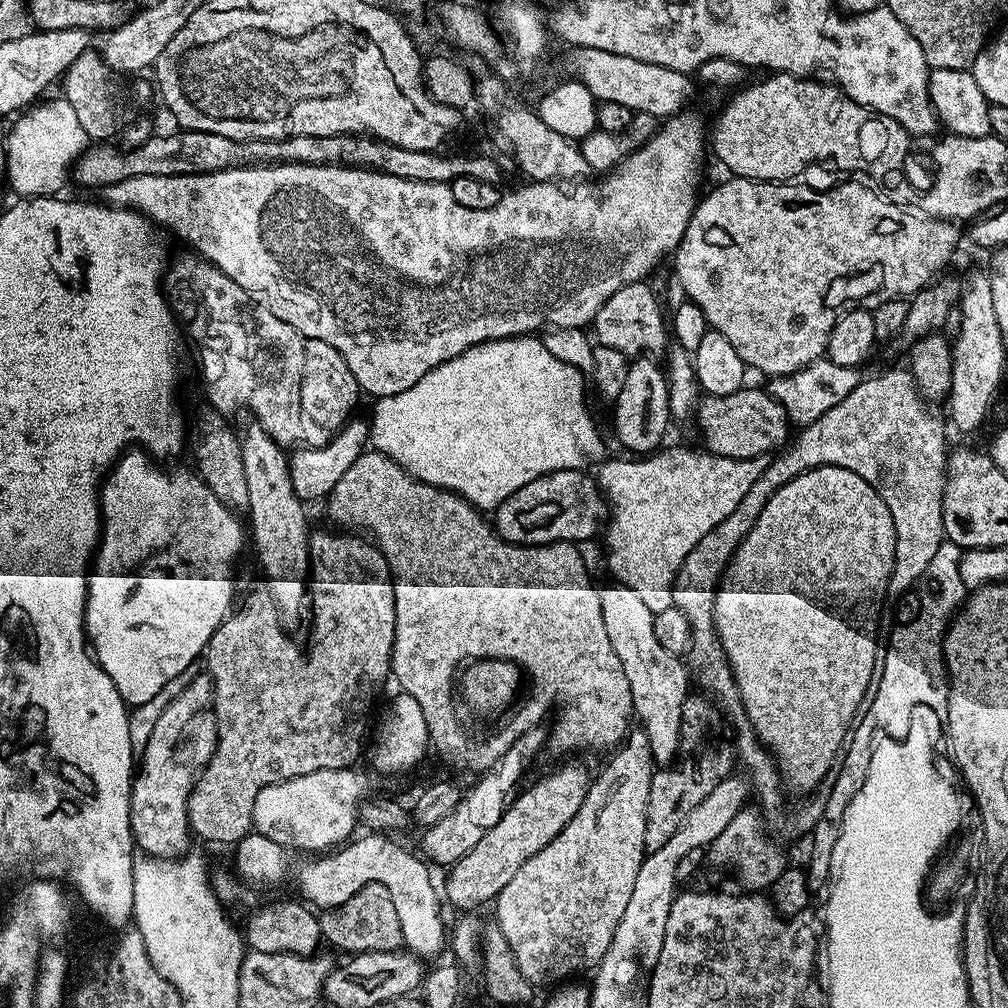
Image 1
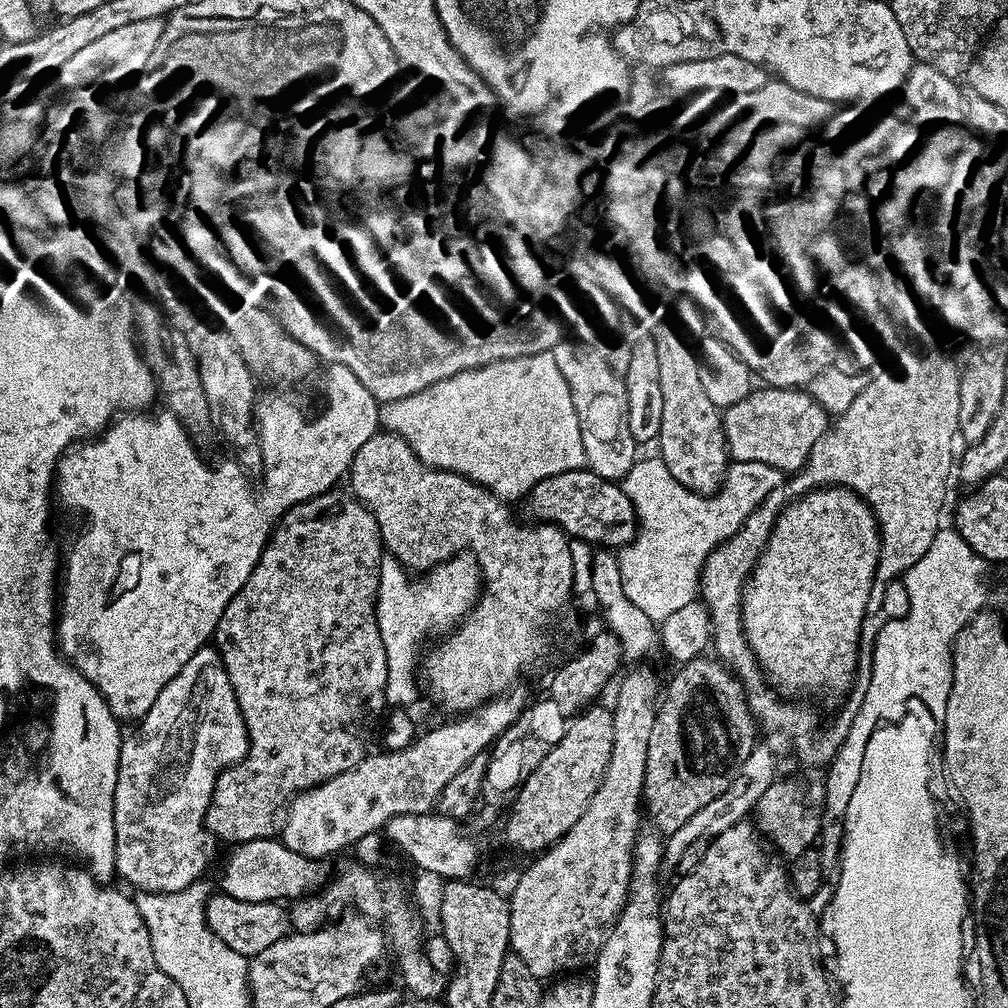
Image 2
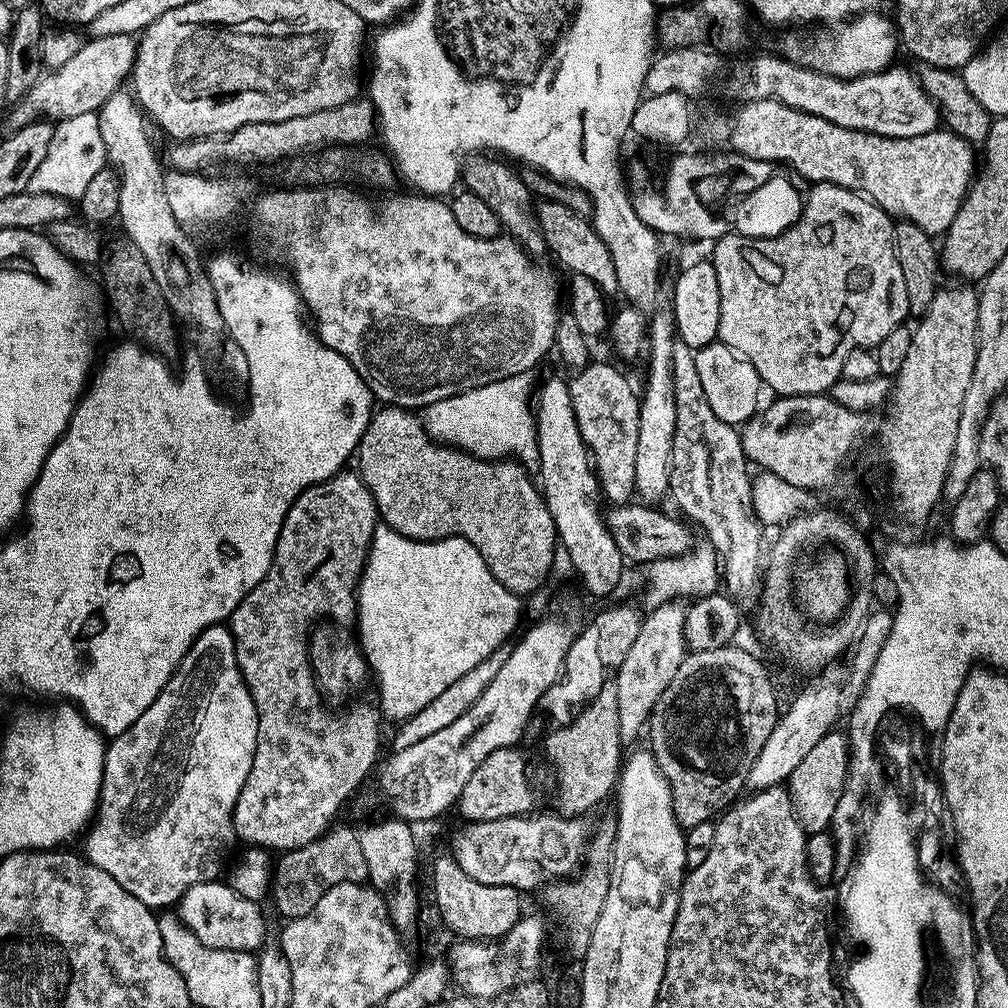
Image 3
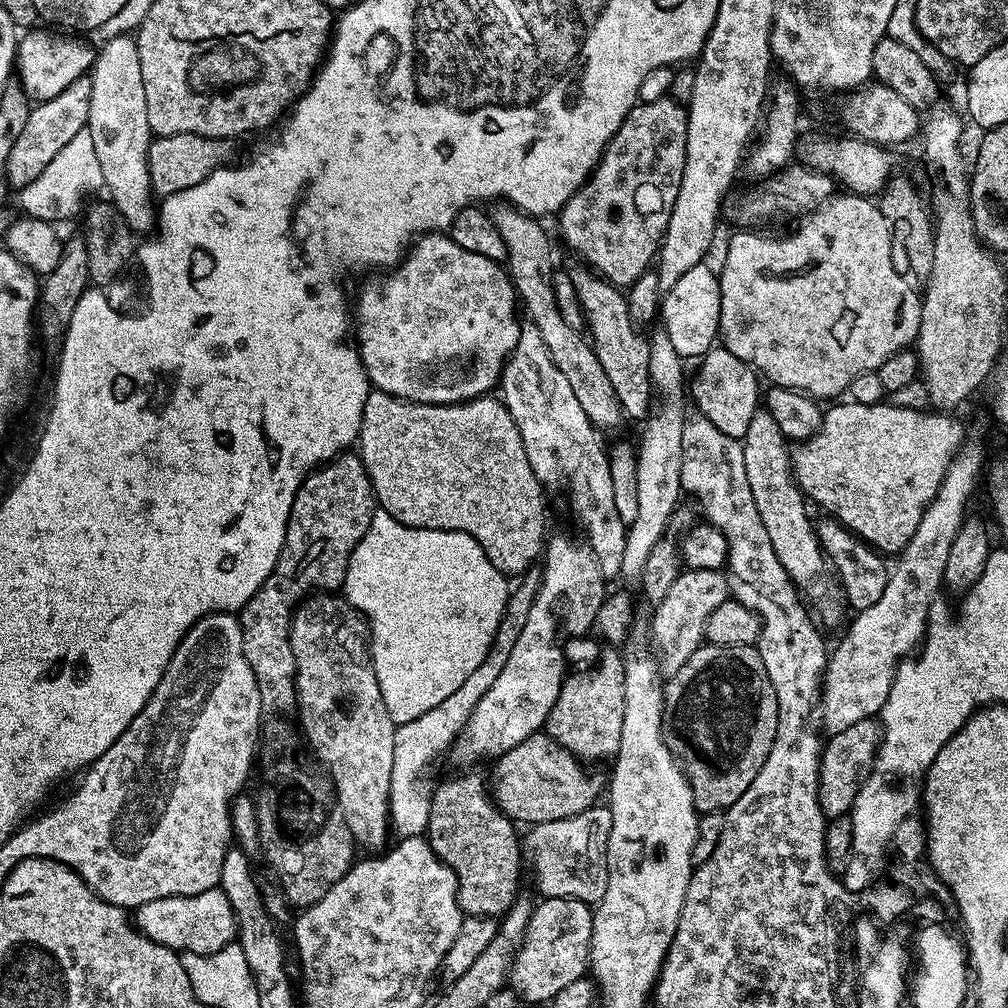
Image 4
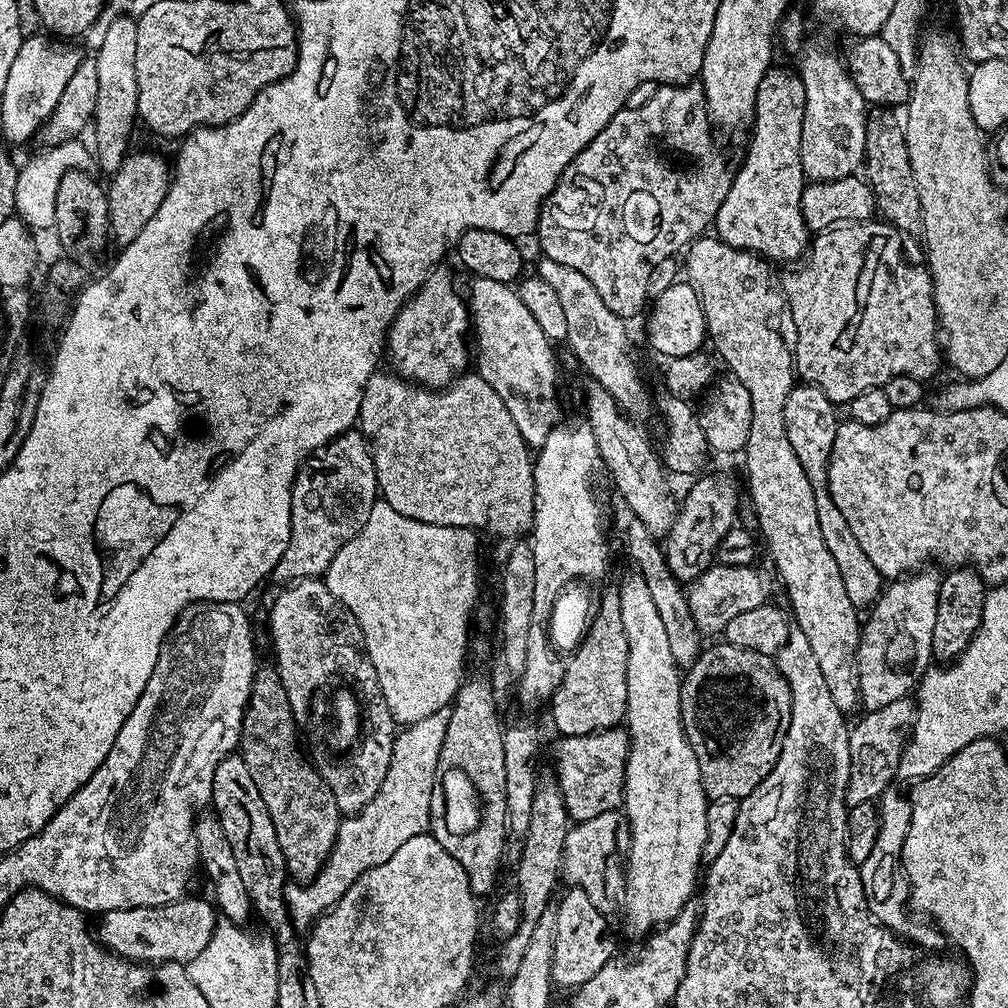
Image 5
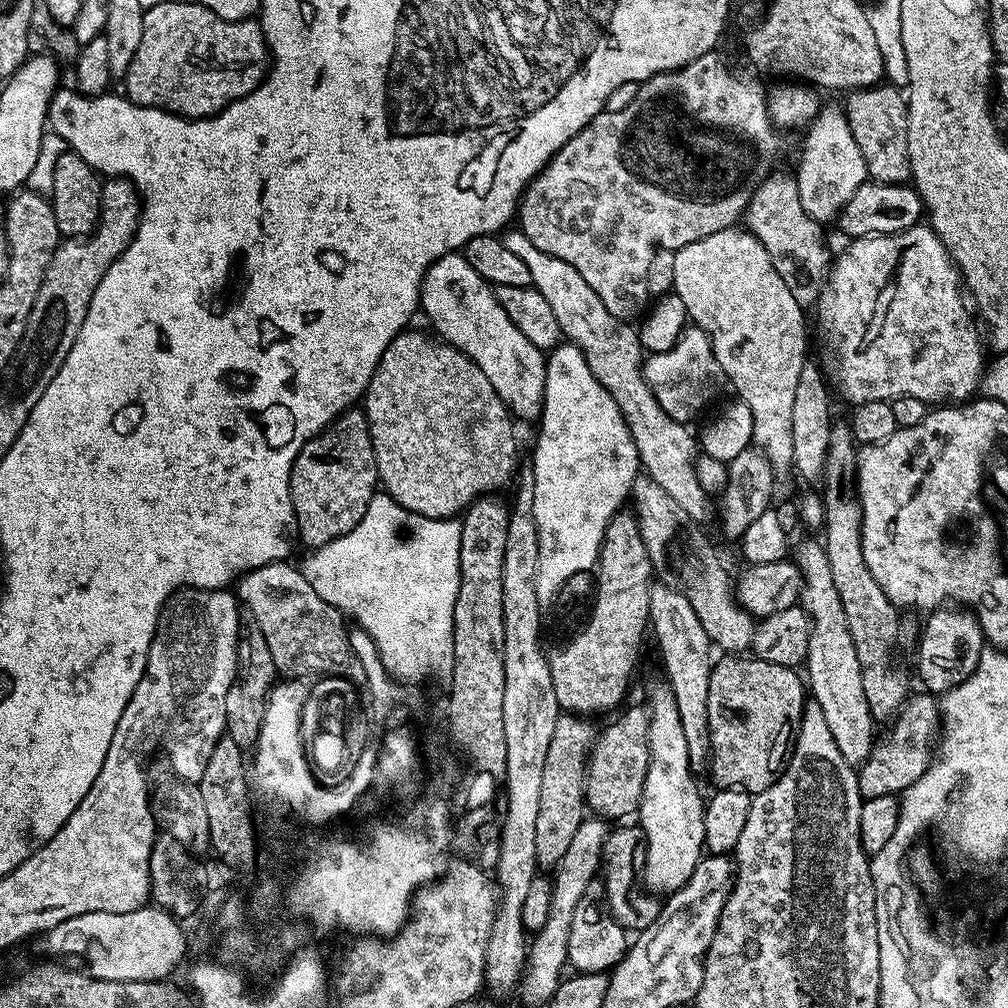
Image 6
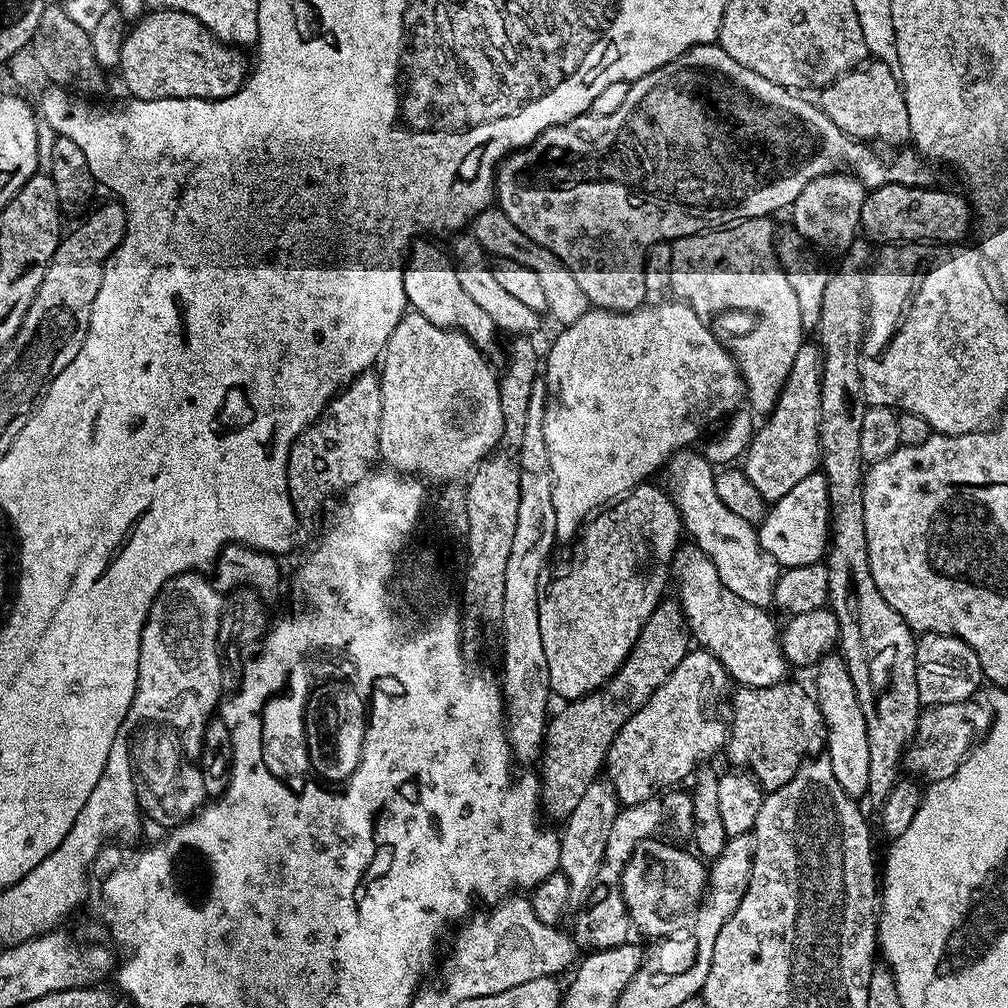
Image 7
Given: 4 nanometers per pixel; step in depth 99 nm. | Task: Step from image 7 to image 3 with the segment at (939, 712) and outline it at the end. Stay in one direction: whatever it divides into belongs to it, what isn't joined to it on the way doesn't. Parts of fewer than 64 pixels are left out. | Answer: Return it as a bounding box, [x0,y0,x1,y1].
[786,730,850,833]

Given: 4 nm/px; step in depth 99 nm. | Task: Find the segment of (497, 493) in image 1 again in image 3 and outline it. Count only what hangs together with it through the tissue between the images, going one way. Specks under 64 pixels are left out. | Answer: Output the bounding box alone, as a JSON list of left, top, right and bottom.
[422,375,539,465]

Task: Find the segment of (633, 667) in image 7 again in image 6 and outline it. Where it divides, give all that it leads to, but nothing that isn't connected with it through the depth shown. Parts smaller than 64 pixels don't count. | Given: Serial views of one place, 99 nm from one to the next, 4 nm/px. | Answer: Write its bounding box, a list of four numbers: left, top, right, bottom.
[534,714,598,870]

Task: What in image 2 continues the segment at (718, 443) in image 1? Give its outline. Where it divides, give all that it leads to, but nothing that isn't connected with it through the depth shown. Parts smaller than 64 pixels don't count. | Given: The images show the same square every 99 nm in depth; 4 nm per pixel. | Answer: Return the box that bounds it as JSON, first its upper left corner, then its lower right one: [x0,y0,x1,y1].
[723,386,830,474]

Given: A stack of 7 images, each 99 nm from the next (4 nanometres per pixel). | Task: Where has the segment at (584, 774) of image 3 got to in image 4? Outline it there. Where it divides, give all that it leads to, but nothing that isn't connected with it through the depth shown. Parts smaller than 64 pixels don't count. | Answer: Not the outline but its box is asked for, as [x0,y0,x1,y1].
[543,646,626,762]

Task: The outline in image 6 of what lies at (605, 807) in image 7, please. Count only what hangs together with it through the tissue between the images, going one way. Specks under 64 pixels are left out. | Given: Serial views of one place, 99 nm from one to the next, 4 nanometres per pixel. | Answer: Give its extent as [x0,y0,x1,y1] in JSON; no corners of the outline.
[518,818,610,1005]

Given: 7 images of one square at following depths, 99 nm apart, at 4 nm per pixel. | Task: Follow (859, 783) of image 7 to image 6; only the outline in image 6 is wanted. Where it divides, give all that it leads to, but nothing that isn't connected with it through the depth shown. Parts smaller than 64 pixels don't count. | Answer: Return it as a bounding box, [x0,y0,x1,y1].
[794,539,874,766]

